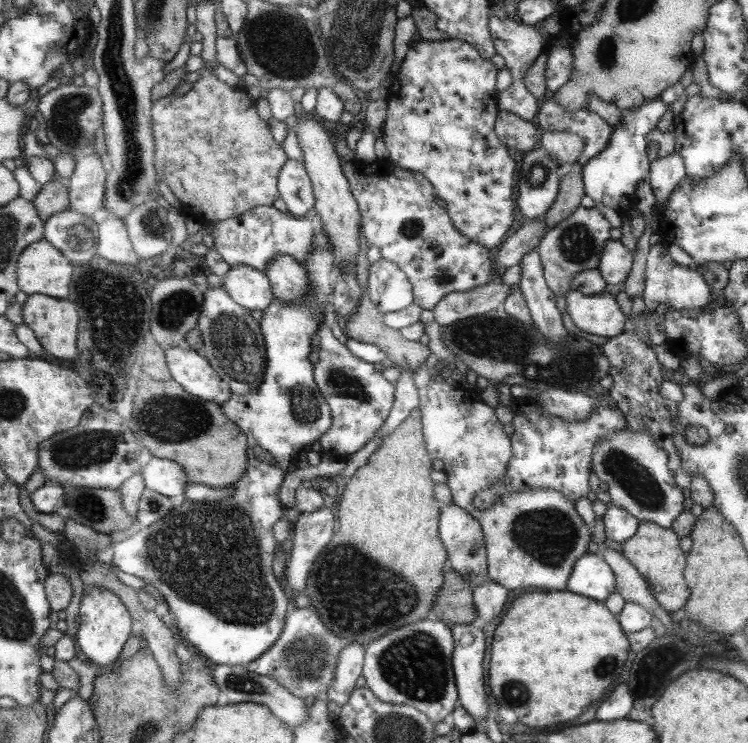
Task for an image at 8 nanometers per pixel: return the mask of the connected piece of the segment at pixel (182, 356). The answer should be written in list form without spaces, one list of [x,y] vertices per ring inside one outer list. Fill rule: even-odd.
[[[186,345],[164,349],[167,368],[173,380],[192,396],[218,405],[225,404],[234,395],[230,386],[209,364],[207,357]]]

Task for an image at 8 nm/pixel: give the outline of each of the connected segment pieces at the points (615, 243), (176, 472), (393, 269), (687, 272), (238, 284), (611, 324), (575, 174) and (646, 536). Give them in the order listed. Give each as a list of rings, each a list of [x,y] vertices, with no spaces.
[[[610,240],[602,251],[601,266],[598,268],[608,287],[625,282],[633,270],[634,256],[620,240]]]
[[[152,457],[141,468],[142,477],[146,483],[146,489],[172,499],[175,496],[185,495],[189,477],[185,469],[177,461]]]
[[[384,258],[370,265],[368,296],[384,314],[408,308],[414,300],[406,273]]]
[[[665,243],[650,246],[649,250],[643,294],[643,300],[648,309],[654,310],[662,303],[666,305],[667,311],[705,307],[710,303],[710,296],[713,294],[712,287],[706,283],[699,269],[682,267],[676,263],[668,254]]]
[[[236,265],[223,276],[223,287],[239,305],[263,312],[274,302],[272,282],[265,272],[252,266]]]
[[[570,291],[565,298],[566,319],[577,332],[600,341],[624,332],[627,316],[609,291],[588,296]]]
[[[577,162],[568,173],[562,176],[557,200],[543,216],[548,230],[562,220],[566,220],[581,205],[580,200],[585,195],[582,167]]]
[[[640,523],[636,534],[622,543],[622,554],[628,559],[640,575],[645,578],[650,595],[669,613],[683,609],[690,598],[692,590],[684,582],[686,554],[680,550],[678,536],[672,530],[664,530],[661,525]]]

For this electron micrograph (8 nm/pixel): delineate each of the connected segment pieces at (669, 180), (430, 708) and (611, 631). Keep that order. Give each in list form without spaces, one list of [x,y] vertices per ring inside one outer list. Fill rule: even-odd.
[[[677,154],[664,156],[653,163],[653,170],[650,171],[650,185],[656,195],[655,210],[660,216],[664,212],[666,199],[670,199],[670,194],[686,177],[684,160]]]
[[[422,619],[414,624],[408,624],[382,636],[374,644],[365,646],[365,659],[362,676],[366,680],[365,686],[371,689],[382,701],[390,704],[410,704],[420,709],[434,723],[442,722],[452,710],[456,710],[458,693],[454,684],[453,652],[457,642],[452,640],[453,632],[446,628],[442,620]]]
[[[568,590],[524,594],[510,606],[494,636],[500,640],[492,642],[490,652],[490,692],[500,706],[512,708],[528,726],[550,726],[580,716],[584,706],[598,700],[620,676],[628,656],[628,640],[609,607]]]

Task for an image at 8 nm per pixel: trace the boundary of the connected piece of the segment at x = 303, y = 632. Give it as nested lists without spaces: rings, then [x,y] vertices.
[[[295,608],[286,616],[285,630],[279,640],[260,659],[247,666],[254,674],[273,677],[297,697],[305,699],[307,696],[314,696],[318,699],[324,697],[330,686],[333,686],[334,679],[337,678],[338,659],[344,648],[344,640],[326,630],[316,612],[308,608]]]

